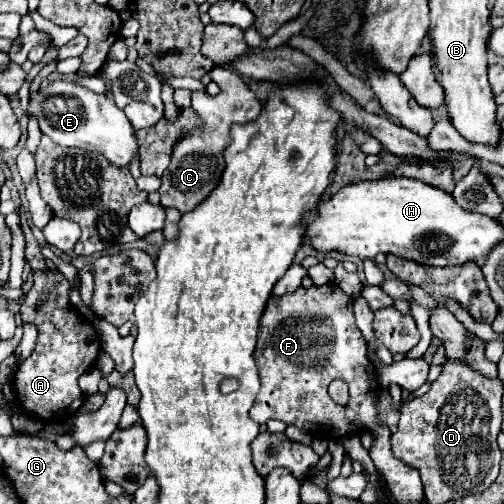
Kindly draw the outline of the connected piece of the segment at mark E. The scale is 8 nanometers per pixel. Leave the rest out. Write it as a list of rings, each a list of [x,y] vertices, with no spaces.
[[[52,81],[46,87],[30,93],[28,115],[38,119],[40,131],[48,135],[54,143],[62,147],[78,147],[84,151],[100,153],[118,167],[128,165],[138,153],[138,141],[130,131],[132,125],[126,119],[124,111],[118,109],[110,97],[96,95],[76,83]]]

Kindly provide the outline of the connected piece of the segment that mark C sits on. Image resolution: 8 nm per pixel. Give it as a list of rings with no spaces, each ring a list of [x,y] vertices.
[[[214,66],[208,74],[212,81],[222,87],[222,93],[217,94],[216,97],[202,91],[192,93],[192,109],[196,111],[202,127],[192,129],[188,135],[178,139],[172,151],[170,167],[162,175],[160,203],[164,207],[174,207],[180,213],[192,211],[220,183],[220,175],[224,173],[224,147],[228,147],[230,143],[230,127],[236,123],[240,125],[250,123],[262,111],[262,105],[256,99],[256,95],[235,71]]]

